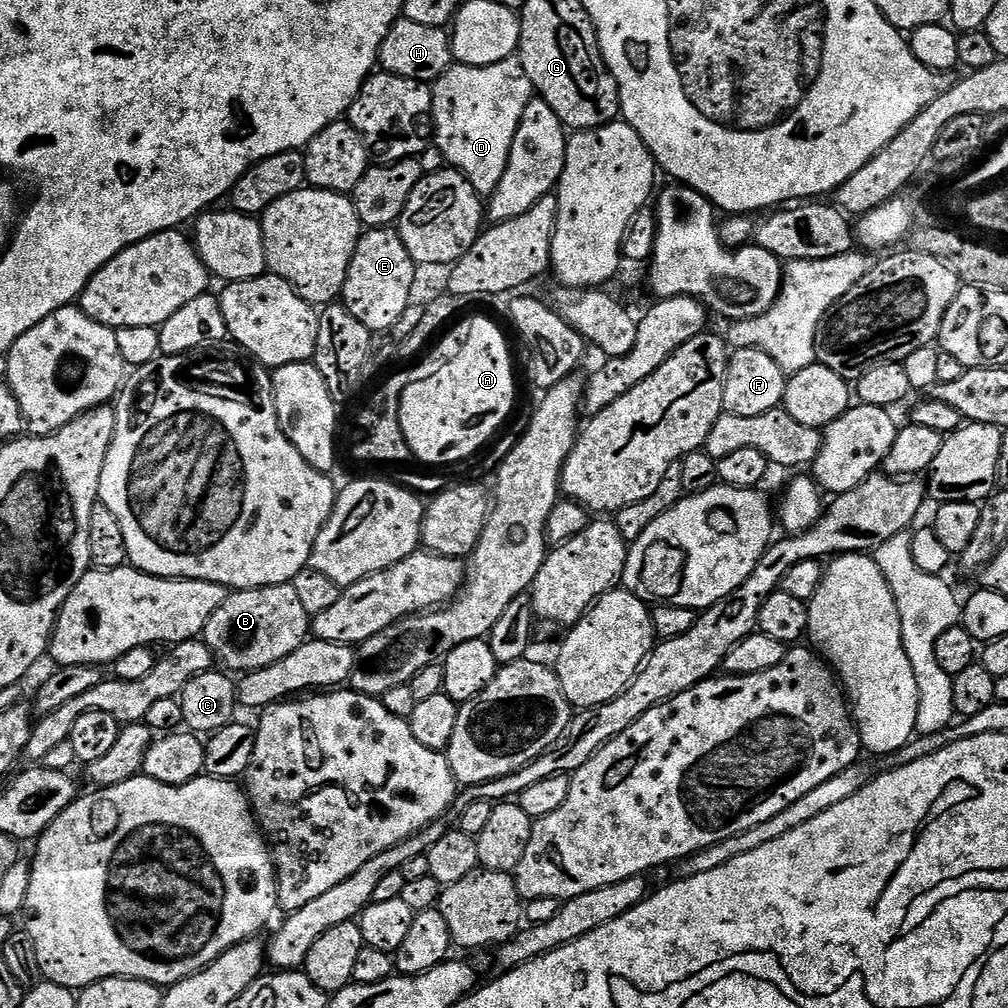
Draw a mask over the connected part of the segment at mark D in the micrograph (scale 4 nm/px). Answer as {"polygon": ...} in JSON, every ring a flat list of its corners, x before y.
{"polygon":[[516,58,485,68,472,68,468,64,456,62,446,70,446,74,434,81,431,90,435,147,440,147,441,154,452,163,449,165,455,171,467,176,481,197,491,197,506,170,510,146,514,142,514,134,518,134,522,114,526,114,526,106,534,98,534,89,530,78,526,78,526,70,522,70,520,61]]}

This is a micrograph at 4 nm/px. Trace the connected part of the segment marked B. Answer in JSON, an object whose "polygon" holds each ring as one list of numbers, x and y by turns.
{"polygon":[[289,582,286,584,275,584,265,588,241,588,233,591,214,610,210,622,206,622,202,639,208,645,213,657,220,660,229,673,247,674,262,670,264,667,274,666,280,659,286,658,294,653,310,636,310,617,306,614,306,609,302,606,302,601,298,599,298,590]]}

